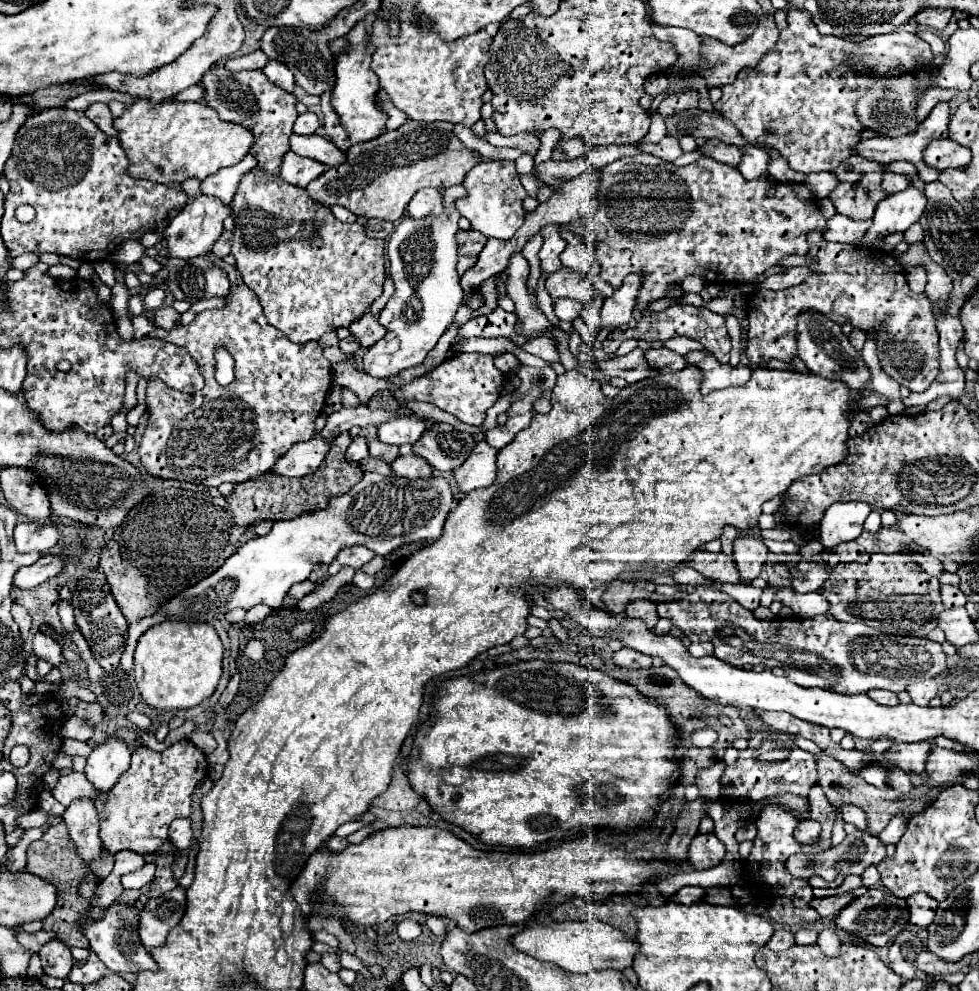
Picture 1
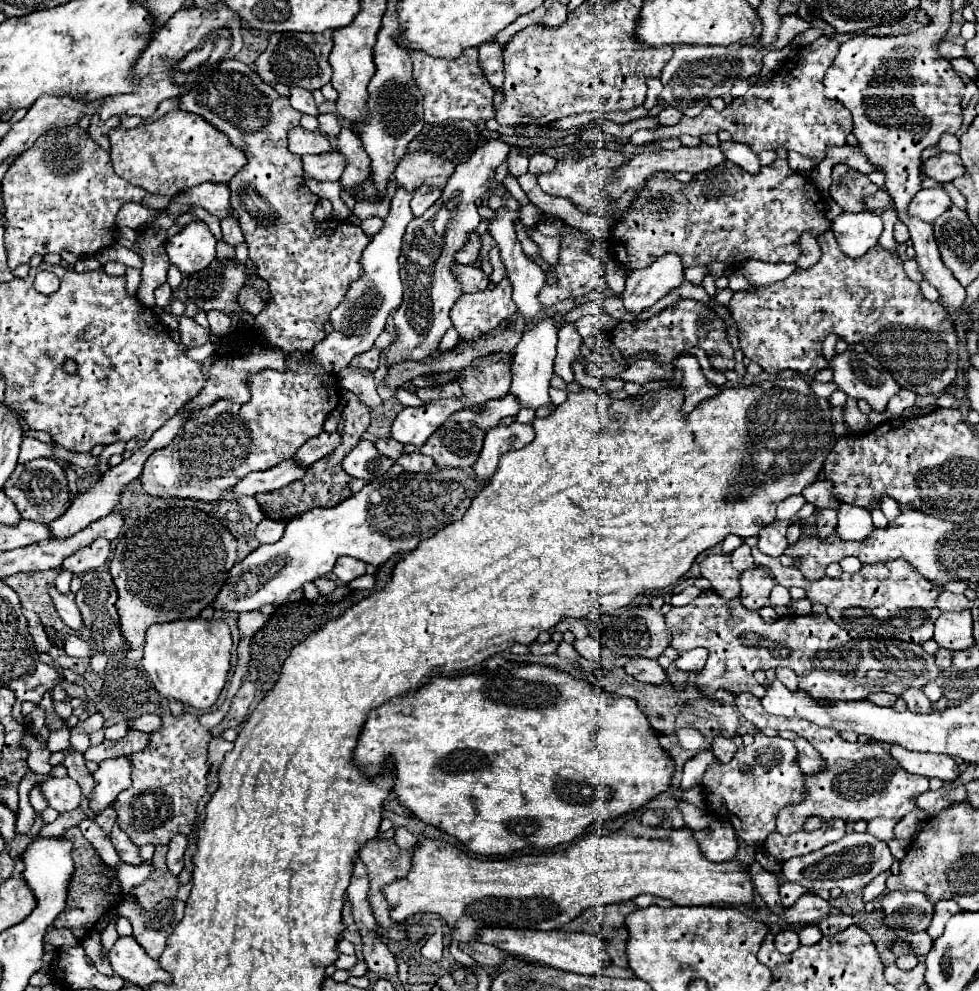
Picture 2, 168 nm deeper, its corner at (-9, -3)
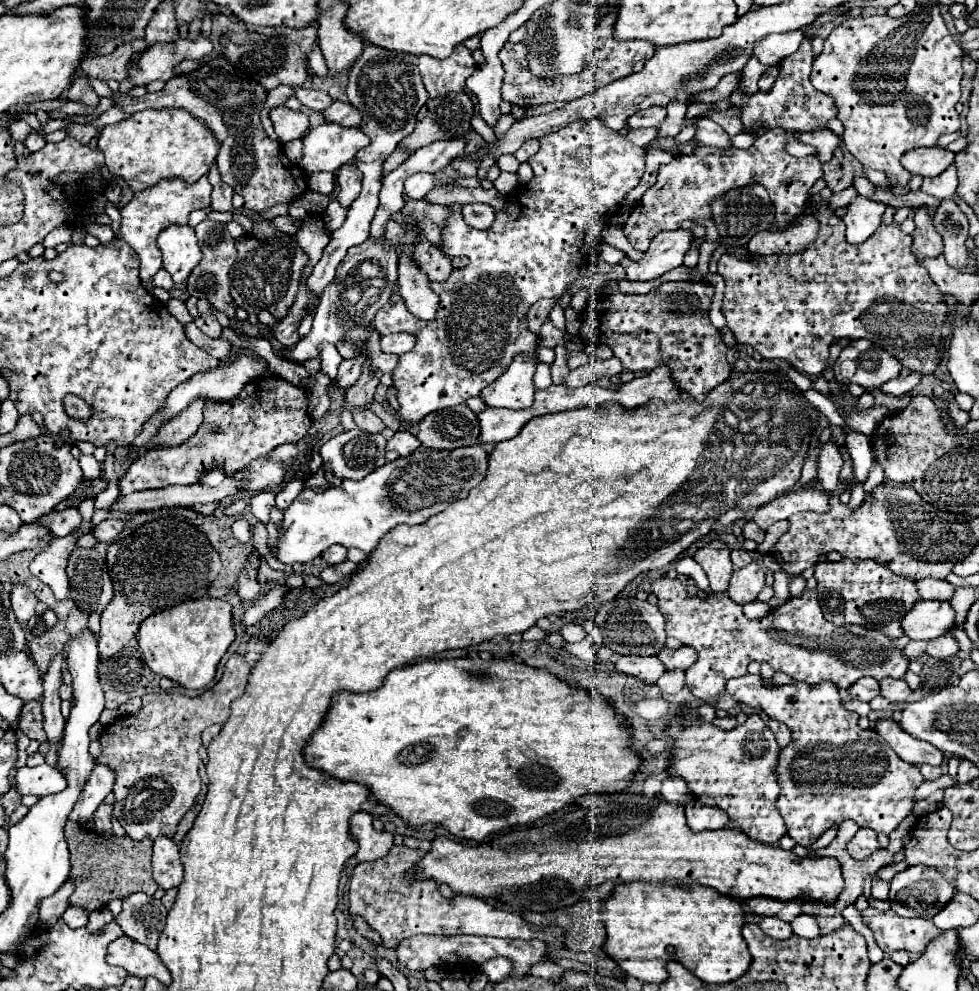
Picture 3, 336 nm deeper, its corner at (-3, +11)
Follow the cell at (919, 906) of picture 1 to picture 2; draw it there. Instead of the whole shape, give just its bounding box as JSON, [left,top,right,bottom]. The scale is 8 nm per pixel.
[927,900,963,940]

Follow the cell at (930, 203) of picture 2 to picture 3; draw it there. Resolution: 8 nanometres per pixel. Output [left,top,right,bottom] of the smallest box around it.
[921,166,957,200]

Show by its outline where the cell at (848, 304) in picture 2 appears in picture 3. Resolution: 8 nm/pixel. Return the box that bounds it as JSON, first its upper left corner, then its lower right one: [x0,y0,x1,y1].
[719,210,947,376]

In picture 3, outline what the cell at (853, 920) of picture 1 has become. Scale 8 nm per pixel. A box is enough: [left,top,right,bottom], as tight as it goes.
[891,864,957,918]

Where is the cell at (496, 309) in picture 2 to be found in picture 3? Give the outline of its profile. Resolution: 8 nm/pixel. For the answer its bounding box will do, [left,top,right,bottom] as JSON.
[373,122,645,424]

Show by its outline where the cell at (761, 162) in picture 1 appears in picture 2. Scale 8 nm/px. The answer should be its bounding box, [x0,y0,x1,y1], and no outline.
[721,142,761,174]

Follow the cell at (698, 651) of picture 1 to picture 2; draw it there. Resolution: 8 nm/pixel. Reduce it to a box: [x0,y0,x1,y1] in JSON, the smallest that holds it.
[675,648,707,672]

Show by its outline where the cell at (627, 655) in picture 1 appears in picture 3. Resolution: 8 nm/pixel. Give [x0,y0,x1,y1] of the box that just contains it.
[615,656,665,682]

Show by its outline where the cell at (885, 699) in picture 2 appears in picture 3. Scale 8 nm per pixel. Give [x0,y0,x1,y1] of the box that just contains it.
[849,678,879,702]

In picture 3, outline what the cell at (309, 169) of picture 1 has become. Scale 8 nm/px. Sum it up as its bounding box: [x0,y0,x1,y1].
[301,124,369,174]

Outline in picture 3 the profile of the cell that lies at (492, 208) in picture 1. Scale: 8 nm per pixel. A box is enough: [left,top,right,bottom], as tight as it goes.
[481,354,537,408]

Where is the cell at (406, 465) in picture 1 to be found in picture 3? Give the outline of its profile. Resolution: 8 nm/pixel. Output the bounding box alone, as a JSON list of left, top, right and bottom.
[387,430,421,456]

